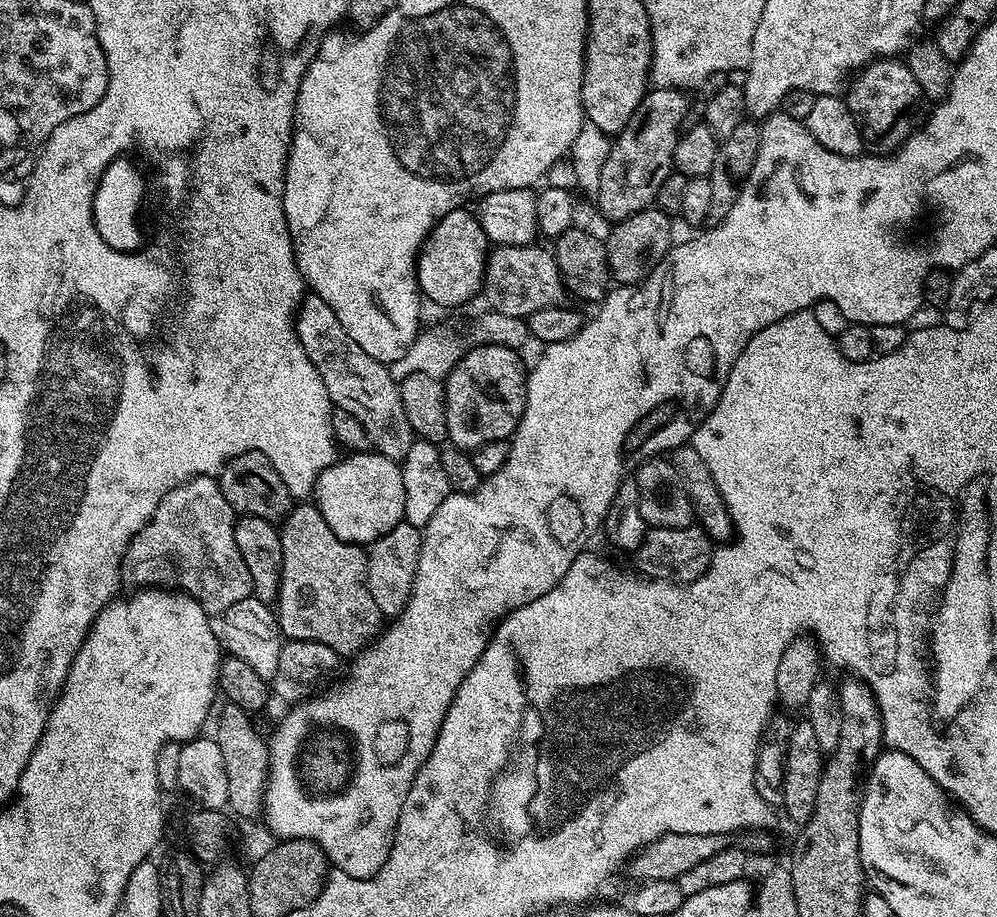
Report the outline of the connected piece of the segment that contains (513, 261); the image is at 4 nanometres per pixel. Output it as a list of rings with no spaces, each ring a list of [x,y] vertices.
[[[539,243],[523,244],[522,246],[506,246],[505,244],[493,247],[488,253],[486,270],[484,271],[483,299],[488,299],[487,307],[498,314],[506,314],[510,318],[527,318],[534,314],[534,310],[555,308],[566,296],[564,280],[556,265],[555,255],[544,248],[539,248]]]

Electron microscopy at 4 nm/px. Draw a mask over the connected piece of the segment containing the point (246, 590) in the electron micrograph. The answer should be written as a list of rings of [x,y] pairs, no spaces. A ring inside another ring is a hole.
[[[196,476],[185,484],[179,484],[174,490],[170,490],[170,494],[166,494],[166,498],[162,498],[162,502],[158,502],[158,510],[154,510],[154,514],[148,519],[146,526],[142,530],[138,530],[138,534],[124,551],[124,560],[120,563],[123,583],[125,585],[136,584],[132,586],[140,590],[149,586],[162,589],[167,589],[171,586],[173,589],[187,592],[188,595],[195,598],[203,606],[205,612],[209,614],[215,614],[215,612],[216,614],[223,614],[230,606],[234,606],[234,602],[242,602],[242,598],[252,595],[250,570],[246,570],[246,562],[242,562],[242,554],[238,554],[238,542],[234,542],[234,530],[236,529],[237,519],[238,513],[230,506],[230,502],[226,502],[219,483],[212,476]]]

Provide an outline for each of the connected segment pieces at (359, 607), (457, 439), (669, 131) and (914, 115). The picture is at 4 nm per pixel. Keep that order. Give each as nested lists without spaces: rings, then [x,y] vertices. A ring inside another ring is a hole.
[[[312,502],[297,503],[284,517],[279,533],[282,582],[274,611],[281,633],[288,640],[322,642],[345,658],[367,648],[382,631],[382,617],[366,582],[365,549],[338,538]]]
[[[477,344],[469,347],[460,360],[450,370],[444,380],[446,394],[446,422],[448,423],[448,440],[457,448],[475,450],[486,442],[508,440],[515,432],[518,422],[526,406],[526,390],[528,389],[528,372],[526,364],[520,361],[521,353],[504,344]]]
[[[653,87],[645,92],[644,101],[640,103],[638,110],[634,110],[630,122],[626,122],[624,129],[612,140],[612,149],[608,152],[606,166],[602,166],[602,182],[598,182],[598,190],[594,193],[594,200],[608,222],[625,220],[638,214],[642,209],[655,205],[659,187],[667,176],[674,172],[672,155],[676,143],[680,141],[682,118],[686,116],[689,103],[690,96],[687,91],[679,88]]]
[[[881,58],[864,65],[851,77],[846,103],[860,128],[865,145],[877,144],[879,151],[891,154],[916,131],[922,120],[922,97],[918,81],[900,58]]]

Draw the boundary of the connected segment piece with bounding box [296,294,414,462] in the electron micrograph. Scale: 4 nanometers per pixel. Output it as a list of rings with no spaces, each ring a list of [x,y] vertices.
[[[315,294],[305,295],[296,310],[296,333],[310,362],[314,362],[314,370],[318,370],[318,378],[322,378],[322,386],[326,386],[326,394],[333,405],[354,414],[354,418],[366,426],[366,434],[375,451],[394,461],[403,461],[414,433],[410,422],[406,422],[400,386],[389,365],[370,358],[370,354],[366,354],[350,334],[346,334],[342,322],[334,318],[334,310],[330,310],[330,306]]]

